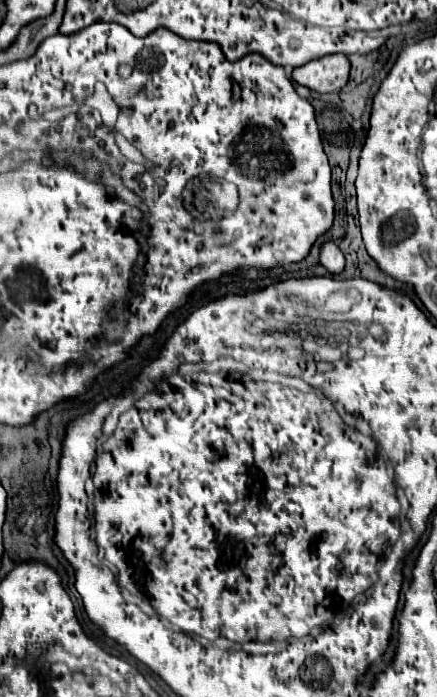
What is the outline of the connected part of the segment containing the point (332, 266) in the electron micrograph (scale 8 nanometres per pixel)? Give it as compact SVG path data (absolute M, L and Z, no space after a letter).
M333 241L323 243L323 247L321 247L321 265L333 275L337 275L345 269L345 257Z

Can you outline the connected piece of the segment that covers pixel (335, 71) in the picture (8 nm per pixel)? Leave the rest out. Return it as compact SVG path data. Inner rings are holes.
M341 53L337 55L325 55L319 59L313 59L297 69L293 69L293 79L299 85L309 87L317 93L337 93L347 85L349 79L349 59Z

